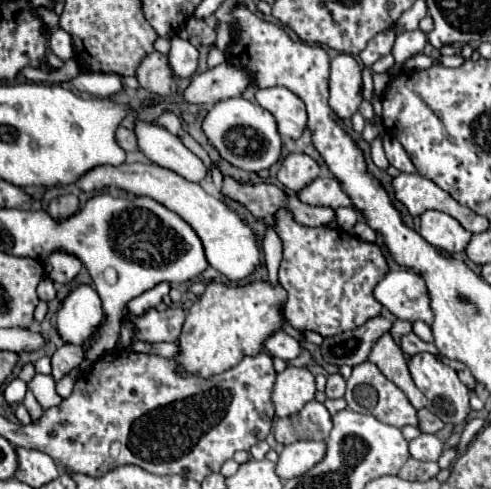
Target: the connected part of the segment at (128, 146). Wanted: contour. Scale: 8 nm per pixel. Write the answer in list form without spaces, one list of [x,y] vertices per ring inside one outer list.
[[[119,127],[119,129],[117,129],[117,143],[119,143],[127,153],[139,151],[139,145],[137,145],[137,139],[135,139],[135,133],[127,131],[125,127]]]

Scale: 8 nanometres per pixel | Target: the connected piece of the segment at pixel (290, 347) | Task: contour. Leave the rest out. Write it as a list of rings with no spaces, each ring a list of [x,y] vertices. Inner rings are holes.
[[[277,331],[273,335],[269,335],[263,343],[263,349],[271,355],[271,357],[279,357],[283,361],[291,361],[301,353],[301,347],[297,343],[297,339],[289,337],[285,331]]]

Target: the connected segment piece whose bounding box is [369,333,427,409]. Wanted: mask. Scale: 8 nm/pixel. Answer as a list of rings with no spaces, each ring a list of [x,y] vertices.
[[[385,333],[373,347],[371,355],[369,355],[369,361],[375,363],[379,367],[379,371],[389,379],[393,381],[409,399],[409,403],[415,407],[415,409],[421,409],[425,407],[425,395],[413,385],[413,379],[411,379],[411,373],[407,369],[407,359],[403,357],[403,351],[401,347],[393,341],[393,337],[389,333]]]

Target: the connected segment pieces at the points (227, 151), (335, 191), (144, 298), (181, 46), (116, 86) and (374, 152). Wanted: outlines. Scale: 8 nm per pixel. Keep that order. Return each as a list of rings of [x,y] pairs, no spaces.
[[[231,97],[213,105],[203,121],[203,131],[213,147],[219,151],[221,159],[245,171],[261,171],[275,165],[281,157],[281,135],[277,131],[275,117],[261,105],[251,103],[243,97]]]
[[[319,177],[319,179],[311,181],[309,185],[305,185],[305,189],[301,189],[297,193],[297,197],[307,205],[323,205],[323,207],[331,207],[331,209],[339,209],[339,207],[355,209],[355,205],[351,203],[351,199],[341,189],[341,185],[335,177]]]
[[[159,283],[159,285],[155,285],[153,289],[149,289],[149,291],[137,295],[135,299],[131,299],[131,301],[127,303],[125,315],[129,315],[129,313],[141,315],[141,313],[145,313],[147,309],[157,307],[157,305],[161,303],[161,299],[163,299],[167,293],[169,293],[169,283]]]
[[[181,37],[171,39],[171,51],[169,51],[169,63],[177,77],[191,77],[199,63],[199,51],[189,41]]]
[[[81,73],[73,79],[73,85],[93,97],[115,97],[123,89],[123,81],[115,73]]]
[[[379,136],[371,142],[371,158],[380,169],[386,169],[390,164],[385,156],[383,148],[383,136]]]

